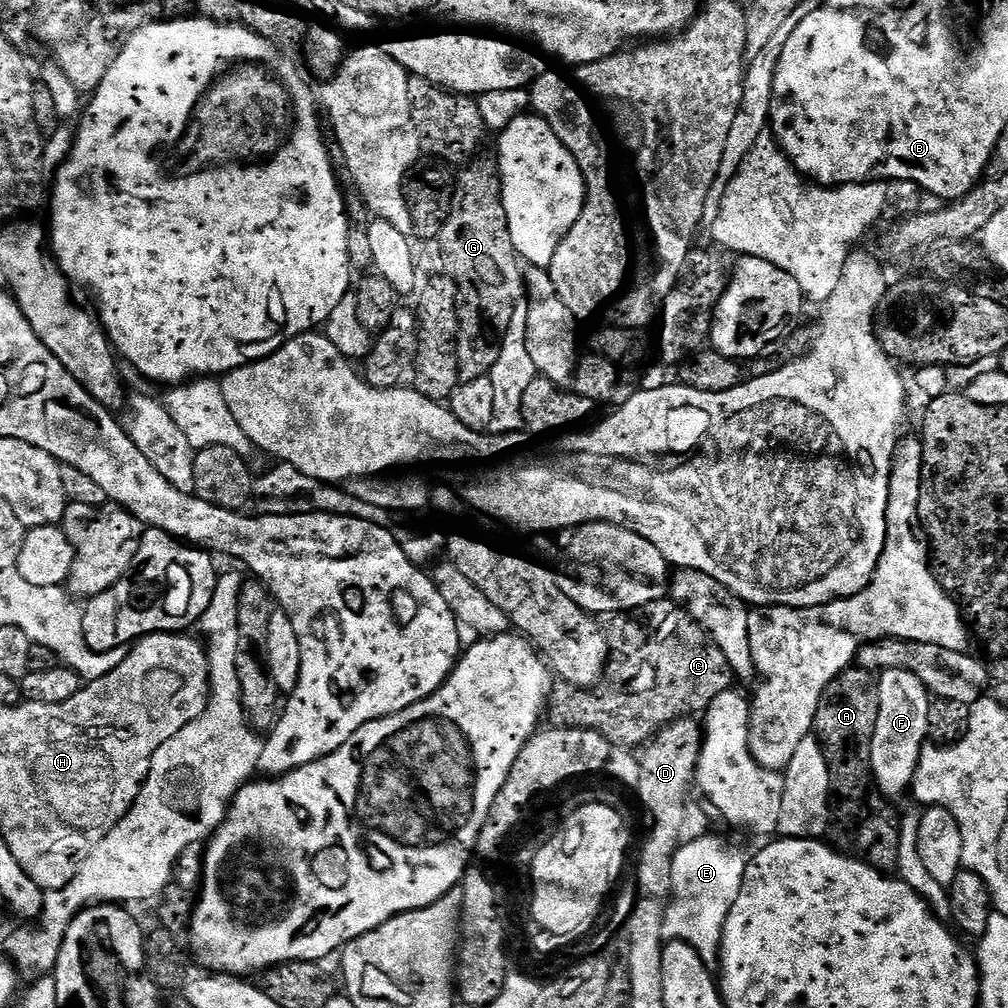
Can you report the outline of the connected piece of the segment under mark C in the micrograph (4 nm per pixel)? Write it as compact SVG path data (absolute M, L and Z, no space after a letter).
M689 612L685 616L668 616L660 632L664 636L644 648L644 652L656 652L656 656L652 660L644 656L644 664L636 668L640 676L636 676L636 684L632 684L632 692L624 700L612 700L604 691L573 688L566 683L561 683L560 688L553 687L546 705L551 727L592 728L617 749L639 749L667 724L707 712L718 694L733 687L732 667L726 662L726 654L718 650L706 629Z

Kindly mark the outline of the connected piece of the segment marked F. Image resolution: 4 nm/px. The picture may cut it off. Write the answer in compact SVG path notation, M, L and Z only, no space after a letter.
M887 668L879 675L879 710L875 723L874 738L871 739L871 766L875 787L880 787L879 795L884 798L900 796L907 793L916 777L917 763L920 761L921 750L925 745L929 730L929 706L931 695L925 684L912 671L901 668Z

